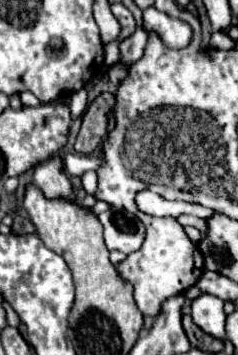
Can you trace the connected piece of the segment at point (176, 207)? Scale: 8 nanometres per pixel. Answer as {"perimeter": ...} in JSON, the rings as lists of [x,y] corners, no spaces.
{"perimeter":[[[143,190],[137,194],[137,206],[141,208],[141,212],[145,214],[153,214],[153,216],[179,216],[179,214],[193,214],[199,218],[211,218],[213,214],[217,214],[211,208],[199,206],[199,204],[187,204],[187,202],[169,202],[163,200],[161,196],[157,196],[151,190]]]}

